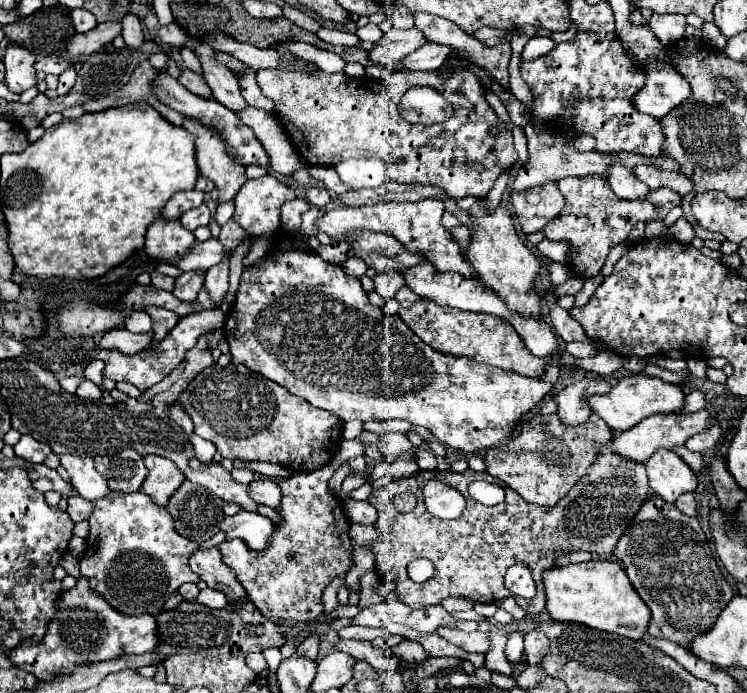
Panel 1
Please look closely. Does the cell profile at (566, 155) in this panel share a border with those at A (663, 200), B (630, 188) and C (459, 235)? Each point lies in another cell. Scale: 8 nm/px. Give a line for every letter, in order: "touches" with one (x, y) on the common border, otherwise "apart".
A: touches (584, 176)
B: touches (622, 164)
C: apart

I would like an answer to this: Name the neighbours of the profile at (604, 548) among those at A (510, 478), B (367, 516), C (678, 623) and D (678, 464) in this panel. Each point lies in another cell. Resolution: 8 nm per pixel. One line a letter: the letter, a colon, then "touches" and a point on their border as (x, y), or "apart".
A: touches (569, 488)
B: touches (376, 510)
C: touches (632, 522)
D: touches (648, 479)

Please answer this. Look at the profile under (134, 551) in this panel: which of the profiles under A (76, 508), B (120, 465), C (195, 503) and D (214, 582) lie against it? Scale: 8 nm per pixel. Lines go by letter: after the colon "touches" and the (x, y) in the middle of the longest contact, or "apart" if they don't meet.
A: touches (92, 511)
B: touches (125, 492)
C: touches (178, 530)
D: touches (190, 565)

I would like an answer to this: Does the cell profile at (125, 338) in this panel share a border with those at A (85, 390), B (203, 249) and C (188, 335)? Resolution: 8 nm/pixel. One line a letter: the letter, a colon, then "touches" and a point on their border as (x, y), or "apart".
A: apart
B: apart
C: touches (119, 350)

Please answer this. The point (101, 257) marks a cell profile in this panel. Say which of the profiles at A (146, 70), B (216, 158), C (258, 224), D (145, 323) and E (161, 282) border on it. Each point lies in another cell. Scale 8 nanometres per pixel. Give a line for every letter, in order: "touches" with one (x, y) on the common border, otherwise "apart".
A: touches (137, 103)
B: touches (195, 147)
C: apart
D: apart
E: apart

